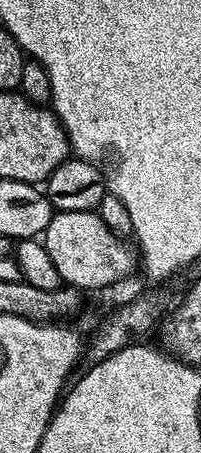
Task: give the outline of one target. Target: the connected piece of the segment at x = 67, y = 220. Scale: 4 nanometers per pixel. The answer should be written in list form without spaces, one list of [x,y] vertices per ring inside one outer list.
[[[89,209],[58,211],[45,231],[44,244],[48,255],[52,255],[52,263],[56,263],[63,282],[75,289],[102,289],[105,285],[128,276],[134,265],[136,269],[136,253],[131,242],[129,245],[128,242],[121,241],[106,226],[105,219],[97,217],[98,215]]]

